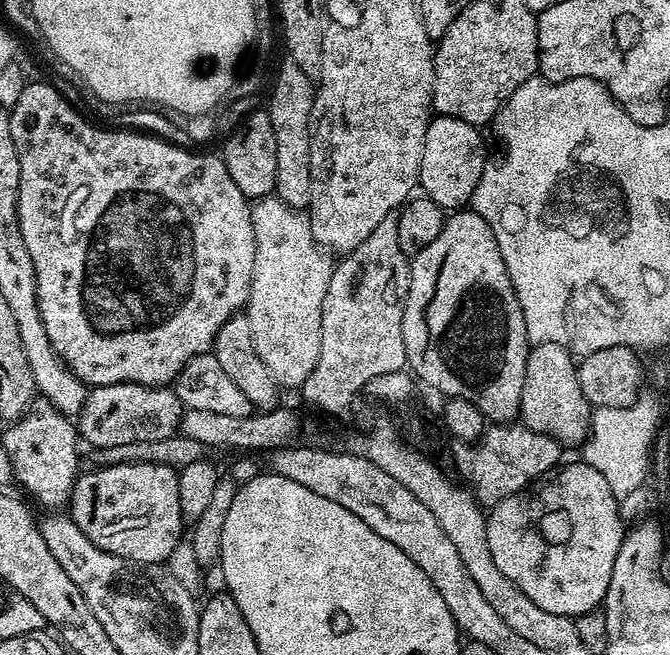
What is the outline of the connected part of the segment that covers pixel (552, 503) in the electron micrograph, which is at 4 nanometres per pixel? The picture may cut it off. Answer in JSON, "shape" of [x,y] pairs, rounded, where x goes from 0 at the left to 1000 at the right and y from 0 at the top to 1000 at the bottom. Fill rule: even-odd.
{"shape":[[[870,705],[845,708],[810,736],[801,737],[793,748],[772,751],[769,757],[733,771],[725,788],[725,827],[731,834],[731,847],[737,850],[737,864],[743,864],[743,870],[749,870],[749,876],[755,876],[755,882],[761,882],[761,889],[767,889],[767,895],[773,895],[773,901],[785,907],[791,919],[797,919],[797,925],[809,925],[809,931],[821,931],[821,937],[839,937],[858,944],[900,924],[904,901],[910,895],[910,876],[916,876],[916,852],[922,852],[922,840],[931,826],[934,800],[925,795],[925,776],[919,771],[924,769],[922,760],[910,748],[904,730],[899,730],[899,724],[893,724],[893,718],[887,718],[887,711],[879,708]]]}

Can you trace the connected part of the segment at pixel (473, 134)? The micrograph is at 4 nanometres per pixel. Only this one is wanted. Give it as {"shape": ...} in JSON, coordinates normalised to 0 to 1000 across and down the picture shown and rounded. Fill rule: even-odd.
{"shape":[[[646,176],[636,198],[636,223],[630,229],[627,249],[625,285],[631,298],[640,299],[654,316],[664,321],[687,321],[703,307],[707,290],[722,264],[725,240],[722,240],[722,214],[716,209],[718,197],[709,189],[697,189],[676,177]]]}

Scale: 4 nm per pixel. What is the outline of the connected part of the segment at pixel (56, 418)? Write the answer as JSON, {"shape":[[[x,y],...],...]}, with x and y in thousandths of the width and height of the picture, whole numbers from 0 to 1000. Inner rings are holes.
{"shape":[[[49,615],[28,641],[13,646],[3,664],[22,737],[31,739],[66,779],[90,779],[107,762],[107,744],[121,719],[119,696],[113,692],[116,653],[103,637],[94,635],[79,617]]]}

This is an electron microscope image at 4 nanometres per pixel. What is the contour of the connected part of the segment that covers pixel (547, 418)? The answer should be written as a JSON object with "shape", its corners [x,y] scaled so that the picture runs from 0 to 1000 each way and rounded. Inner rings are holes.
{"shape":[[[809,522],[793,527],[785,547],[785,577],[779,583],[776,634],[784,653],[803,663],[815,663],[839,681],[870,679],[884,656],[884,631],[875,602],[863,583],[861,551],[855,539],[846,537],[833,522]]]}

